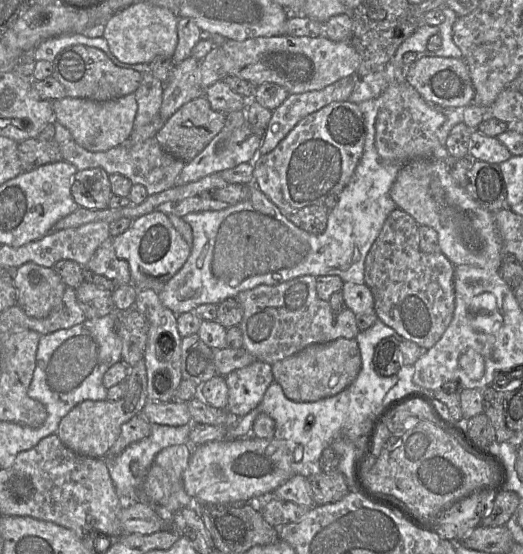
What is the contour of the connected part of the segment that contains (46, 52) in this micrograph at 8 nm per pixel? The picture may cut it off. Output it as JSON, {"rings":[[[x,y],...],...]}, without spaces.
{"rings":[[[64,33],[45,39],[33,49],[33,56],[36,61],[46,60],[53,62],[63,49],[76,44],[96,47],[102,50],[116,66],[137,70],[140,73],[150,71],[149,64],[127,64],[118,60],[110,51],[104,37],[90,38],[81,33]]]}

